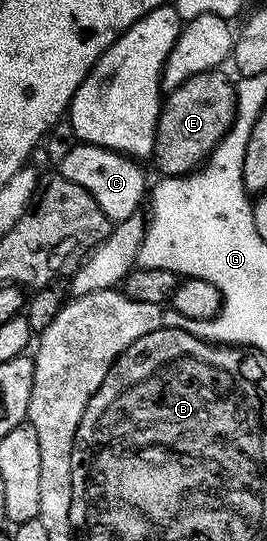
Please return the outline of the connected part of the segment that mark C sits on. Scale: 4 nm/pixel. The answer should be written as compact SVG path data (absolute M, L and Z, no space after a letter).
M77 142L61 158L59 173L71 184L79 184L79 188L91 192L95 204L103 208L103 216L116 224L127 220L127 216L135 216L142 209L141 201L146 201L147 186L145 190L145 170L140 161L134 160L128 154L120 154L95 144Z

